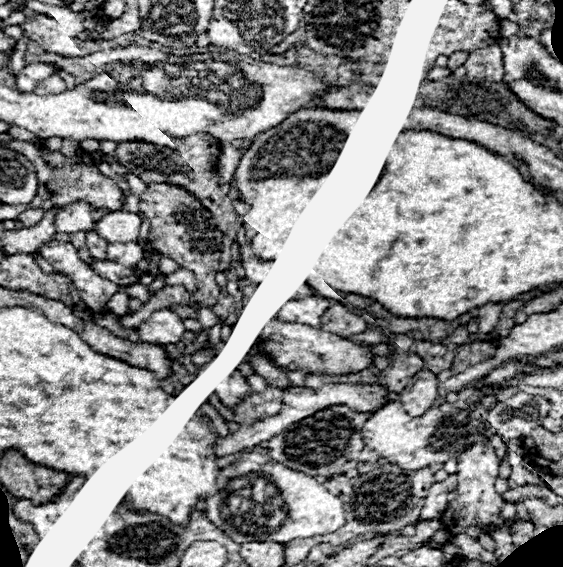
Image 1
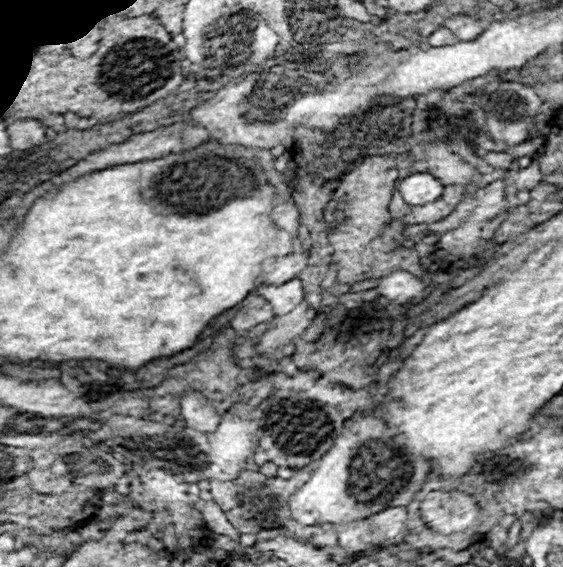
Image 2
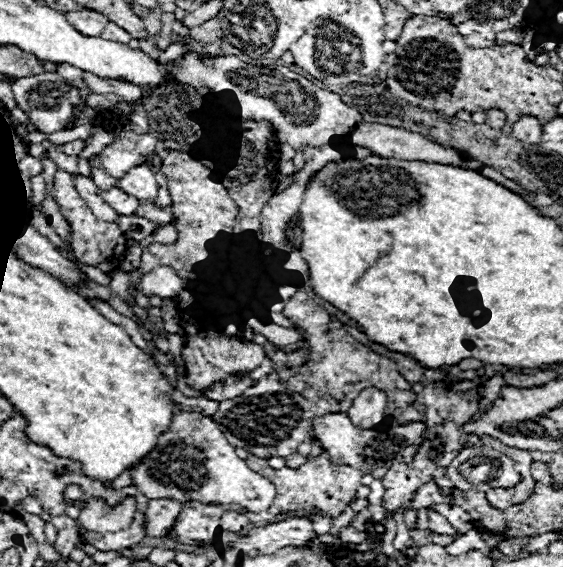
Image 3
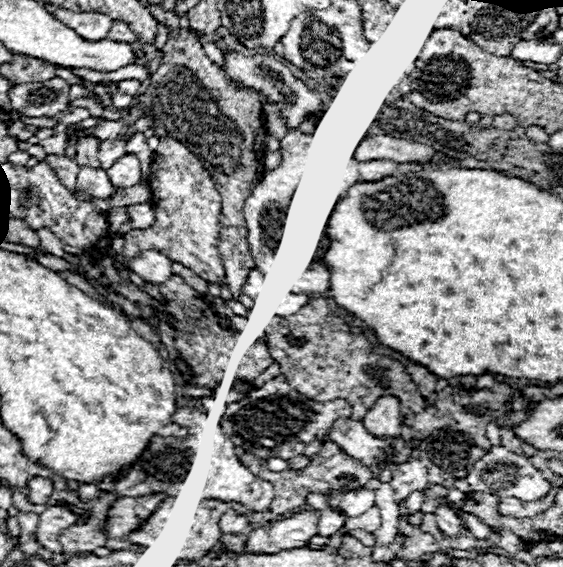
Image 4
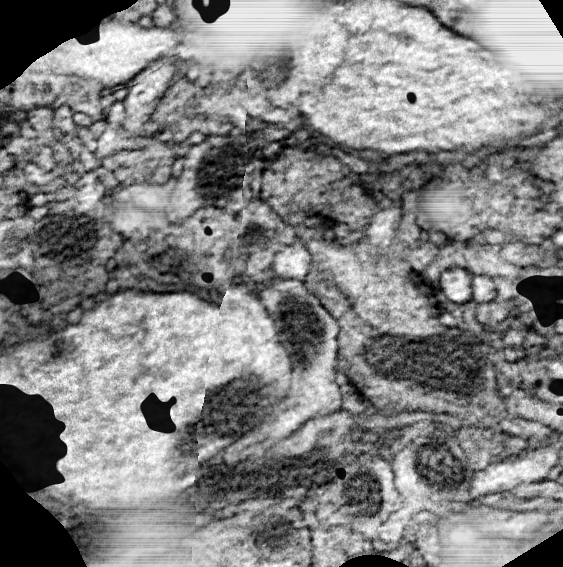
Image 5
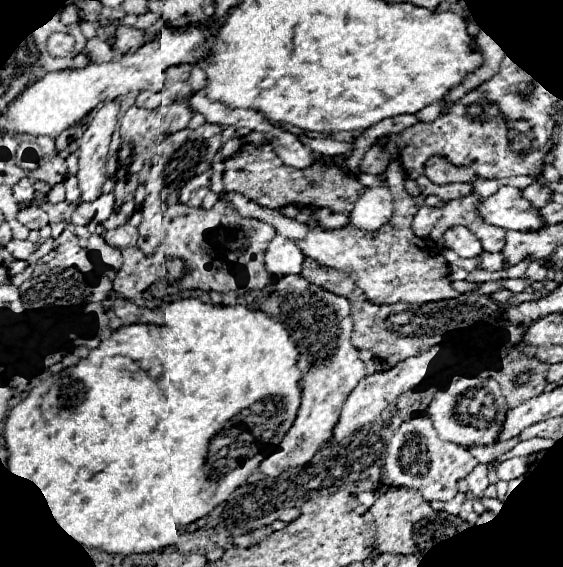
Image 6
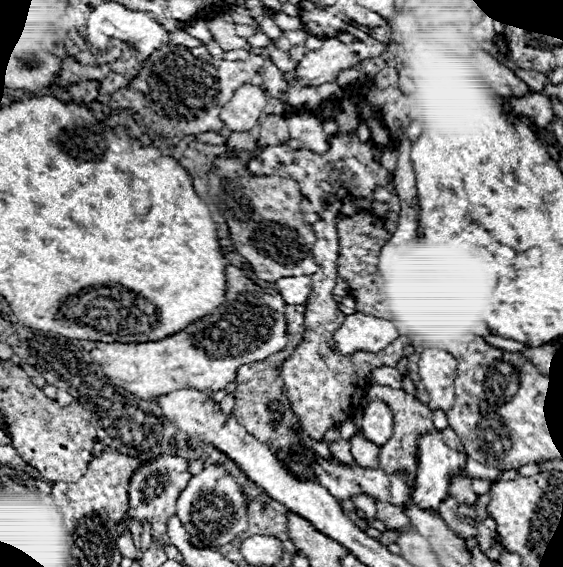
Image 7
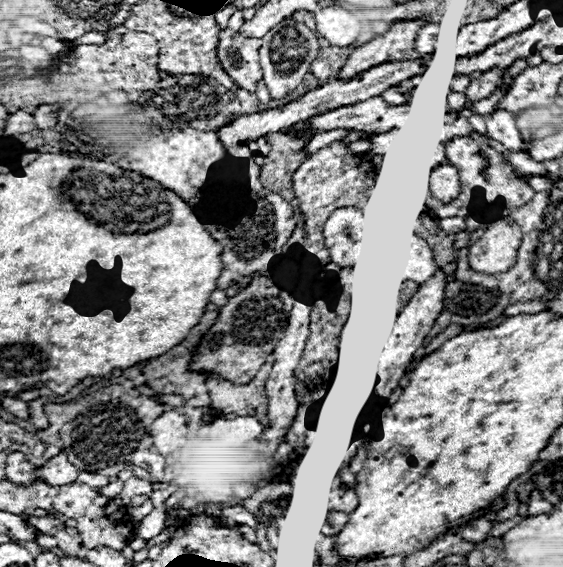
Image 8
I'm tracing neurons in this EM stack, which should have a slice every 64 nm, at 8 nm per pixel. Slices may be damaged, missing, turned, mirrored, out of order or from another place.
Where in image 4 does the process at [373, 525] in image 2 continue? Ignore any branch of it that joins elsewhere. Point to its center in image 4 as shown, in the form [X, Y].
[127, 515]

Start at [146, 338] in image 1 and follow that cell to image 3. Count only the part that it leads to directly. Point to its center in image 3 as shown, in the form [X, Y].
[163, 282]

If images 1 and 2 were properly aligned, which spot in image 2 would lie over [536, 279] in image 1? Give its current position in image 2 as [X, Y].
[41, 343]

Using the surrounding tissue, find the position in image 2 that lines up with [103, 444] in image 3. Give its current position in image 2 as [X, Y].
[457, 444]

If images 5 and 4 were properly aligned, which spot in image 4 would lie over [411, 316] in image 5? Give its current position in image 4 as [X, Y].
[180, 167]

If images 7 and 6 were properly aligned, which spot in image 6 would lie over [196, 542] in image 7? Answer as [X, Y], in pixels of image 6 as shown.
[485, 429]

